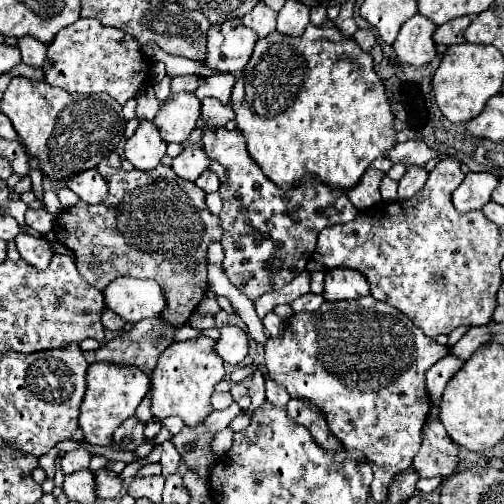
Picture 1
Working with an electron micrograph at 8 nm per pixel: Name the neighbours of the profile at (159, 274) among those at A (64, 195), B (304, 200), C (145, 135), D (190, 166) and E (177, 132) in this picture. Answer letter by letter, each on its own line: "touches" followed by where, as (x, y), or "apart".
A: touches (71, 206)
B: touches (221, 227)
C: touches (147, 170)
D: touches (181, 176)
E: apart

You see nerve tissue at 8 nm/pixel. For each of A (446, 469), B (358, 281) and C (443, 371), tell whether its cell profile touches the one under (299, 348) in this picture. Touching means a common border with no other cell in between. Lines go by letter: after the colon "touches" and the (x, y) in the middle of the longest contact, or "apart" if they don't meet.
A: touches (420, 445)
B: touches (347, 299)
C: touches (426, 373)

